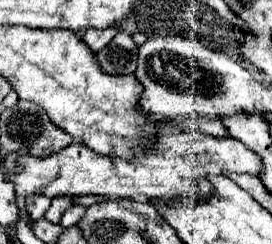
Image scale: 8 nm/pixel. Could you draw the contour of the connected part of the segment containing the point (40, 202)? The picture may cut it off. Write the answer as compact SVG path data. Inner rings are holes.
M28 196L26 198L26 212L32 216L32 220L44 218L48 206L50 206L50 200L44 196Z

